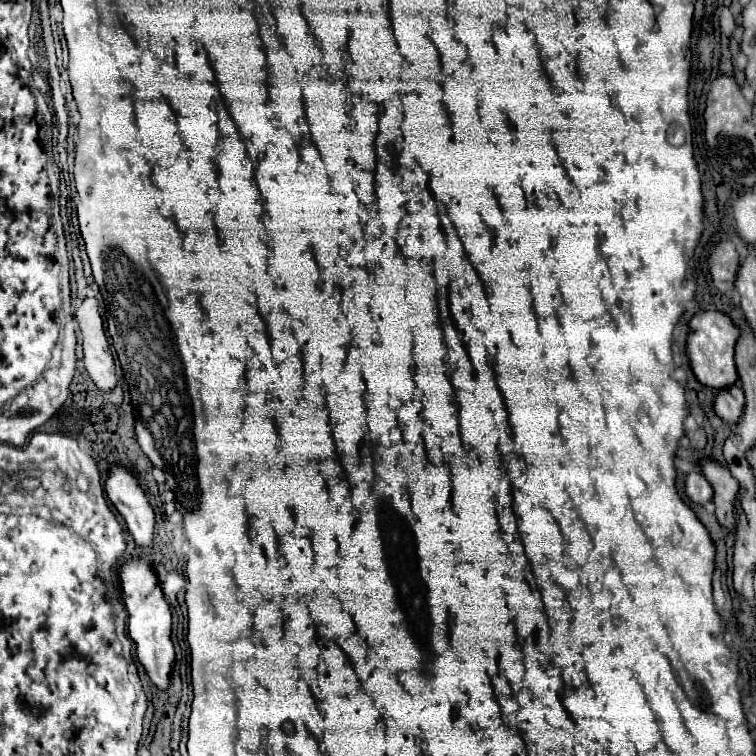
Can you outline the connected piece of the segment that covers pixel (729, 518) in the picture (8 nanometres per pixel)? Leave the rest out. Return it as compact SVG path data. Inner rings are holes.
M712 458L700 460L700 474L712 484L714 488L714 506L718 522L730 530L734 530L734 498L738 494L738 482L730 474L728 468L720 466Z

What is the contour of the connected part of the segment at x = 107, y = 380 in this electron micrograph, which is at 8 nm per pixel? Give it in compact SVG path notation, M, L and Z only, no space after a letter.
M86 298L76 308L76 320L82 332L82 350L84 350L84 364L92 378L92 382L110 392L116 388L116 374L114 374L114 356L110 352L110 344L104 334L100 304L96 298Z

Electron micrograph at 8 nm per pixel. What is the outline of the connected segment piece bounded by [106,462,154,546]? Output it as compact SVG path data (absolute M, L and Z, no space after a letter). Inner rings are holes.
M112 464L106 478L106 494L126 520L136 544L150 546L154 534L154 510L138 478L122 464Z

